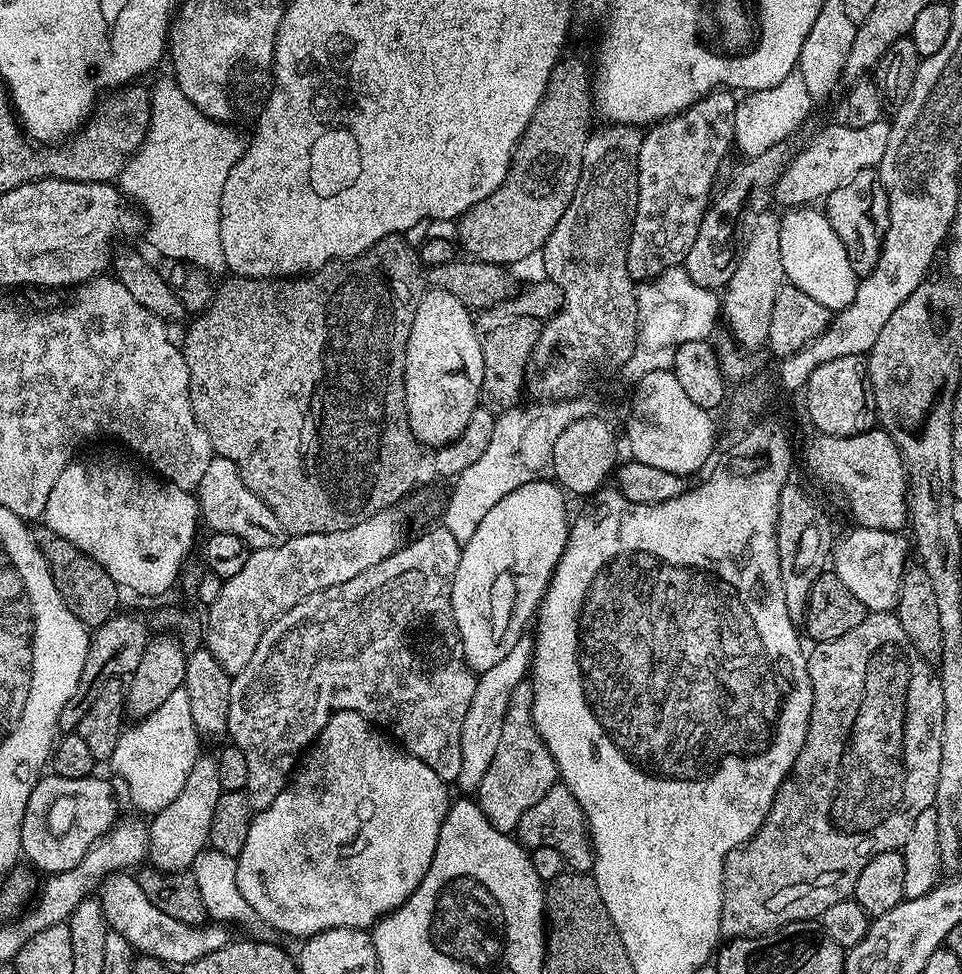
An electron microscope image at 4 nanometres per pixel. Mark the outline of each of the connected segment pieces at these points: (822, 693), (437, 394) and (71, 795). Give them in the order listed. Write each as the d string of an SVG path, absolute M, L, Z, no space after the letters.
M868 612L862 622L858 622L858 626L854 626L854 630L850 630L850 634L842 634L842 638L834 638L830 642L816 642L811 645L808 657L808 673L810 674L810 682L812 683L812 713L808 716L808 733L806 734L806 742L802 746L802 750L798 754L798 758L794 762L792 771L788 773L788 777L780 784L778 794L774 798L774 802L768 811L768 817L764 820L764 825L753 834L752 839L735 848L726 859L724 859L724 905L722 906L722 914L720 915L720 935L724 938L739 938L741 936L764 936L768 932L777 932L782 926L786 926L790 922L798 922L799 920L816 920L826 910L830 910L830 906L834 906L834 902L842 902L849 899L855 893L856 883L862 874L862 870L872 860L877 852L895 852L903 849L906 838L910 834L910 830L914 826L914 822L918 818L918 814L922 814L922 810L932 808L936 802L936 791L938 790L938 766L942 766L942 714L944 707L942 706L942 686L940 685L939 675L934 671L933 665L920 655L919 650L912 645L912 640L906 638L906 630L902 630L900 619L892 612Z
M429 287L418 302L418 310L414 314L414 326L410 326L410 338L406 346L406 370L404 385L406 386L406 410L410 430L421 445L429 449L441 448L458 439L462 430L466 430L466 422L470 422L470 414L481 403L480 392L484 388L484 359L482 358L481 333L476 333L476 324L472 321L473 313L454 294L446 294L446 290Z
M48 774L34 786L20 827L20 850L23 859L33 869L51 874L65 872L78 866L78 862L82 862L86 850L90 850L92 843L116 823L118 813L116 813L116 804L112 801L112 788L98 777L99 775L93 774L86 778L62 778L55 774Z

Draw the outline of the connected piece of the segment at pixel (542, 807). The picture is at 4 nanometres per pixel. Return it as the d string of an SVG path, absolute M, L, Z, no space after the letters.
M557 782L550 790L546 790L546 794L542 794L542 798L538 798L538 802L534 802L534 806L526 810L526 814L522 814L514 836L529 850L538 846L551 846L553 850L558 850L569 869L585 874L593 871L596 854L592 850L588 820L584 816L582 806L578 806L578 798L570 794L563 782Z

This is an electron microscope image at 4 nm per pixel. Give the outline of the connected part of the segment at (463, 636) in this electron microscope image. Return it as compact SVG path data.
M551 479L526 482L518 486L518 490L505 494L502 502L494 505L486 518L478 522L474 538L461 547L458 570L452 583L452 609L464 657L473 672L479 674L490 670L490 666L496 665L512 649L518 638L526 635L527 628L524 627L533 623L568 541L570 515L564 499L566 496L560 485Z

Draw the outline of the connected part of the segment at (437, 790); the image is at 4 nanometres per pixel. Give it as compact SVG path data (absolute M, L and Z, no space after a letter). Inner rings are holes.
M342 710L336 712L326 722L326 726L316 737L314 743L303 753L298 764L298 771L289 787L274 798L269 808L261 808L252 817L250 834L246 834L246 846L242 846L240 855L236 861L238 870L238 890L246 902L258 914L258 918L265 925L277 928L288 936L300 936L307 938L317 936L331 928L362 928L371 929L381 916L386 916L401 904L415 888L420 885L430 862L434 858L434 850L438 846L438 830L440 821L446 818L450 795L449 785L426 766L414 754L405 752L399 744L393 742L377 725L365 718L362 714Z

